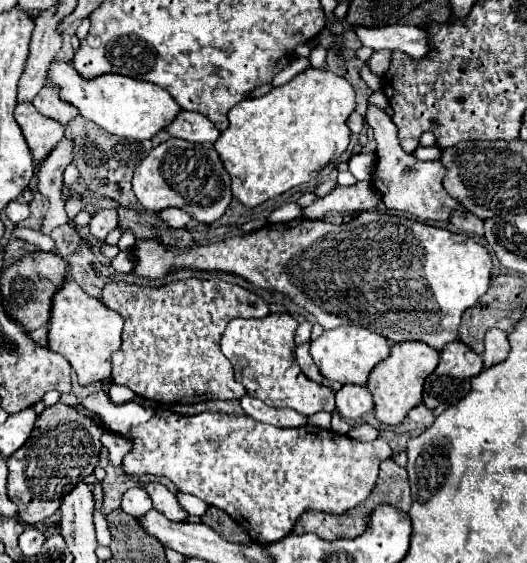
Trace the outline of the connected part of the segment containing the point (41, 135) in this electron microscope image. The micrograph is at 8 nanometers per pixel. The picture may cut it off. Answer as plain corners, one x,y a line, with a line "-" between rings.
16,104
16,122
22,128
22,134
30,146
34,164
40,164
50,150
64,138
64,126
48,116
42,116
34,104

